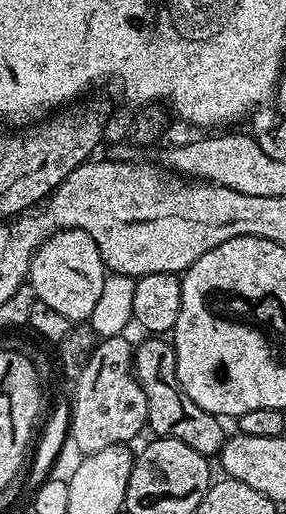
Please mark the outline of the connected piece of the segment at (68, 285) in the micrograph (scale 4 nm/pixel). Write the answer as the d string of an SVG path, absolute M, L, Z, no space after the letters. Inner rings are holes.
M59 230L39 245L37 252L31 256L29 284L38 301L49 304L49 308L61 312L72 324L83 324L90 319L97 300L101 300L101 288L105 277L103 257L97 244L84 230Z

